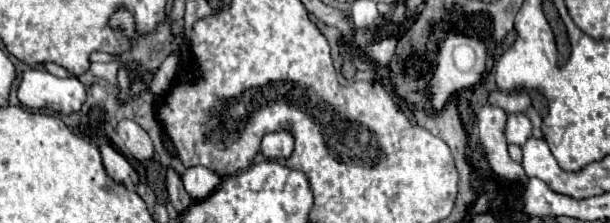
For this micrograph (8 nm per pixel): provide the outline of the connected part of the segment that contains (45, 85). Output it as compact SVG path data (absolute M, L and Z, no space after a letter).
M42 66L28 68L22 74L18 88L22 106L32 110L52 110L70 114L80 110L86 100L86 90L78 78L56 78Z

